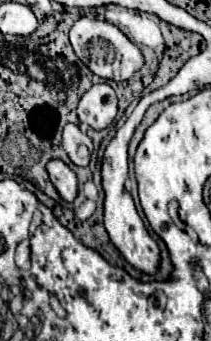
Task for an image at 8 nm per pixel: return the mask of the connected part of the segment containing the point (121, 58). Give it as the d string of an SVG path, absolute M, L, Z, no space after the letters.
M80 17L70 29L70 43L72 43L78 59L94 75L98 75L106 81L116 81L116 83L128 81L144 65L144 57L142 57L142 51L138 49L138 45L134 45L116 25L112 25L108 21Z

